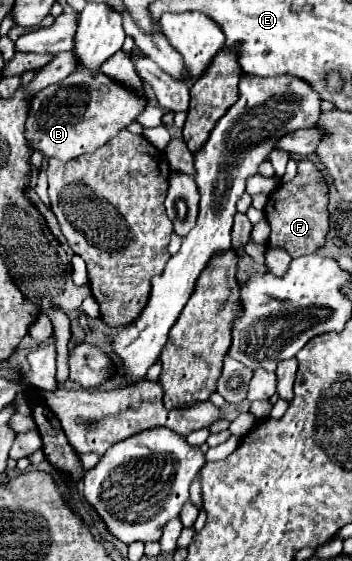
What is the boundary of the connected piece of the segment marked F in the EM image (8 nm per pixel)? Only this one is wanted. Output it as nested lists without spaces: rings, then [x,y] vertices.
[[[305,159],[299,163],[295,179],[281,183],[267,201],[265,217],[271,225],[269,247],[283,247],[291,257],[311,255],[323,247],[329,231],[329,213],[327,213],[327,183],[317,167]]]

